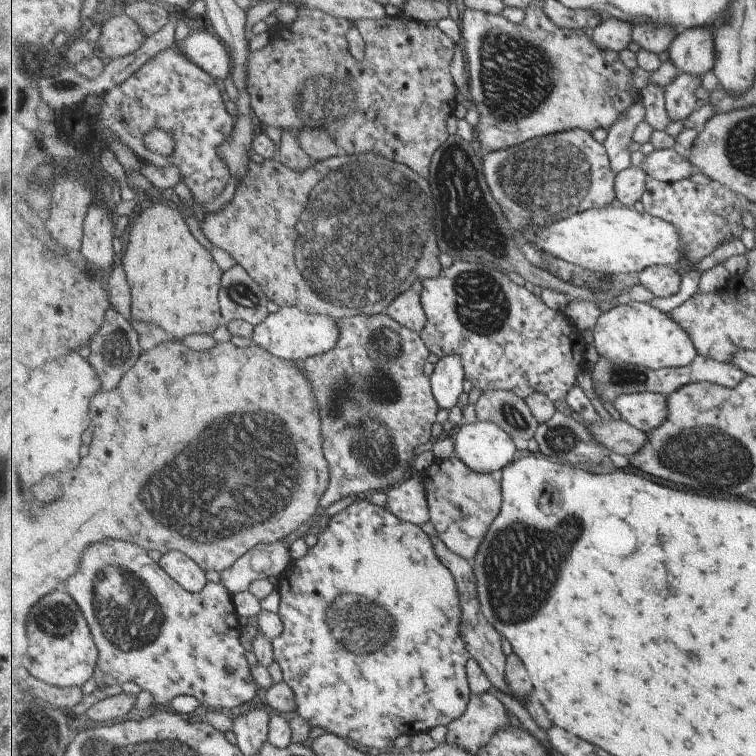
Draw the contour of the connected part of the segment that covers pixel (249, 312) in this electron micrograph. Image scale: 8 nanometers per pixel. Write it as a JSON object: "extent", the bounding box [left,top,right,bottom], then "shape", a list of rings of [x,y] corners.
{"extent":[220,264,270,326],"shape":[[[235,264],[224,272],[220,292],[224,322],[244,320],[257,326],[270,315],[267,304],[268,296],[243,266]]]}

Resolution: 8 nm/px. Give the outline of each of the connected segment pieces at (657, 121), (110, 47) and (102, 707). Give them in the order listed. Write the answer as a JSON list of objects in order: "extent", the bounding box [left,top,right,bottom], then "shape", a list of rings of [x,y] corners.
[{"extent":[641,83,673,131],"shape":[[[648,83],[642,89],[641,101],[647,110],[644,121],[655,131],[664,131],[669,124],[673,123],[669,112],[667,112],[666,100],[663,86]]]},{"extent":[97,13,147,59],"shape":[[[123,13],[101,21],[101,34],[97,42],[101,52],[116,59],[133,54],[147,39],[141,26]]]},{"extent":[85,693,136,722],"shape":[[[120,693],[114,697],[107,697],[97,701],[85,713],[95,722],[111,722],[111,720],[123,721],[125,716],[133,710],[136,695]]]}]

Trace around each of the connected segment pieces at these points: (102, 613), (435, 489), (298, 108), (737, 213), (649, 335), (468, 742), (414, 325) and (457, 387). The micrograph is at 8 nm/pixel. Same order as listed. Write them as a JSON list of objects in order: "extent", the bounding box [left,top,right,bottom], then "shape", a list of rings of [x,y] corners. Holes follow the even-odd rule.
[{"extent":[67,540,262,710],"shape":[[[119,540],[99,542],[85,550],[81,570],[67,582],[67,590],[77,598],[81,610],[85,610],[83,613],[100,648],[100,660],[94,673],[98,688],[134,682],[153,694],[152,704],[156,708],[169,708],[181,694],[195,697],[212,710],[239,708],[247,702],[258,702],[262,690],[255,680],[251,681],[251,666],[245,658],[247,650],[241,644],[241,616],[229,588],[222,581],[209,581],[200,593],[191,593],[175,582],[159,561],[149,558],[148,551],[139,544]]]},{"extent":[429,455,504,562],"shape":[[[456,455],[444,461],[436,460],[437,466],[429,470],[430,522],[438,533],[438,537],[451,550],[473,562],[480,546],[493,522],[501,514],[504,505],[502,482],[497,482],[491,473],[482,473],[469,468]]]},{"extent":[247,10,460,178],"shape":[[[300,10],[291,26],[278,28],[271,43],[250,53],[247,90],[251,94],[253,111],[262,126],[299,132],[307,126],[325,126],[347,155],[368,151],[383,154],[385,158],[402,162],[427,178],[433,166],[433,155],[450,137],[447,118],[453,116],[455,106],[460,103],[449,70],[456,46],[457,43],[435,24],[418,21],[407,14],[353,23],[319,10]],[[353,24],[365,43],[362,61],[355,60],[349,52],[347,30]]]},{"extent":[641,179,743,264],"shape":[[[655,179],[647,181],[647,188],[641,200],[644,211],[673,222],[681,232],[686,261],[695,264],[705,256],[713,254],[719,246],[733,238],[743,236],[743,204],[736,192],[716,184],[697,184],[689,179],[665,182]]]},{"extent":[593,301,700,370],"shape":[[[633,301],[609,309],[599,318],[593,337],[600,357],[653,370],[683,368],[700,355],[692,335],[670,313],[646,302]]]},{"extent":[445,692,515,754],"shape":[[[494,692],[471,695],[465,714],[447,726],[445,742],[451,746],[463,746],[471,754],[479,754],[499,730],[509,728],[515,720]]]},{"extent":[386,288,428,333],"shape":[[[413,288],[401,294],[391,305],[388,305],[386,314],[418,333],[423,332],[425,326],[428,325],[428,315],[422,304],[421,296]]]},{"extent":[430,354,466,410],"shape":[[[449,354],[448,357],[440,357],[430,378],[433,394],[440,408],[445,410],[455,408],[455,404],[459,402],[459,396],[463,394],[466,379],[465,364],[461,356]]]}]

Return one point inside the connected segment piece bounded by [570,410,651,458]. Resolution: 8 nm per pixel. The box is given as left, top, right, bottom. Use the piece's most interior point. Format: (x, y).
(619, 436)

